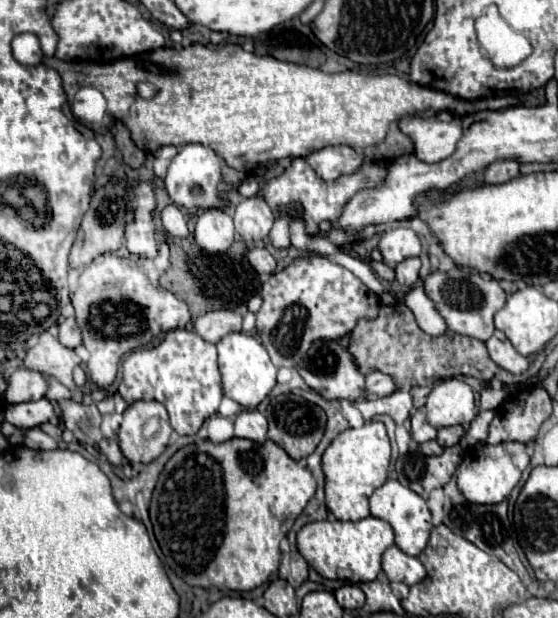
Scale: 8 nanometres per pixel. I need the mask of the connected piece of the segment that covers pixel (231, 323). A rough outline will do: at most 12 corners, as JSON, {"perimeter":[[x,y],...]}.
{"perimeter":[[213,310],[193,320],[193,332],[213,344],[241,330],[233,310]]}

